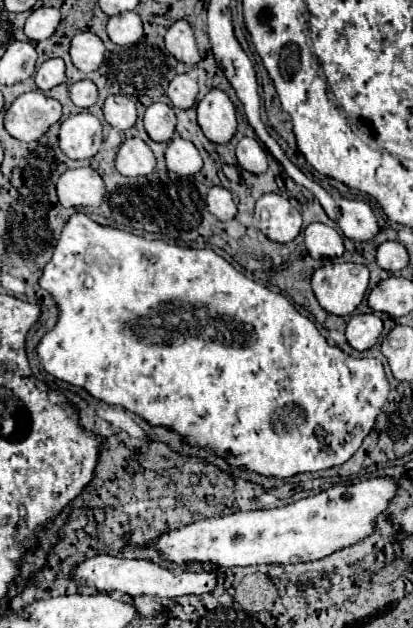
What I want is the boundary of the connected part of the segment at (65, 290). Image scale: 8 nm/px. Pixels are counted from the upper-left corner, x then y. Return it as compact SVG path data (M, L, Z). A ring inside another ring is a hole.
M76 213L66 223L60 235L60 241L54 249L52 261L44 267L40 287L46 289L54 297L60 309L56 327L42 337L36 349L42 359L40 361L42 367L50 375L66 383L76 383L76 387L86 389L92 397L104 403L122 405L124 409L146 419L150 425L172 427L188 443L212 449L218 455L226 457L230 465L246 467L248 471L256 471L260 475L274 475L278 479L286 479L296 473L320 471L320 469L330 469L330 467L346 463L358 451L364 437L374 427L374 421L390 393L384 367L378 359L354 359L346 355L342 349L330 347L328 341L316 329L316 325L308 317L300 315L284 295L274 293L268 287L248 279L240 271L236 271L226 259L216 255L212 249L188 249L188 247L168 245L160 239L149 240L136 237L132 233L126 233L114 227L102 227L94 223L86 213ZM276 409L278 409L278 425L272 425L272 415Z

